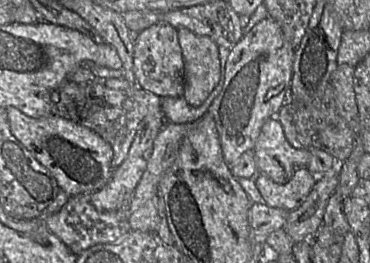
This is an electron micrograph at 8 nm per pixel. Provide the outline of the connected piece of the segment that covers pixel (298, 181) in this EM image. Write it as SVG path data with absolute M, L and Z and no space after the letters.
M302 168L297 170L292 178L283 184L274 182L261 172L258 172L253 180L266 205L292 211L305 201L317 178L317 175L306 168Z

